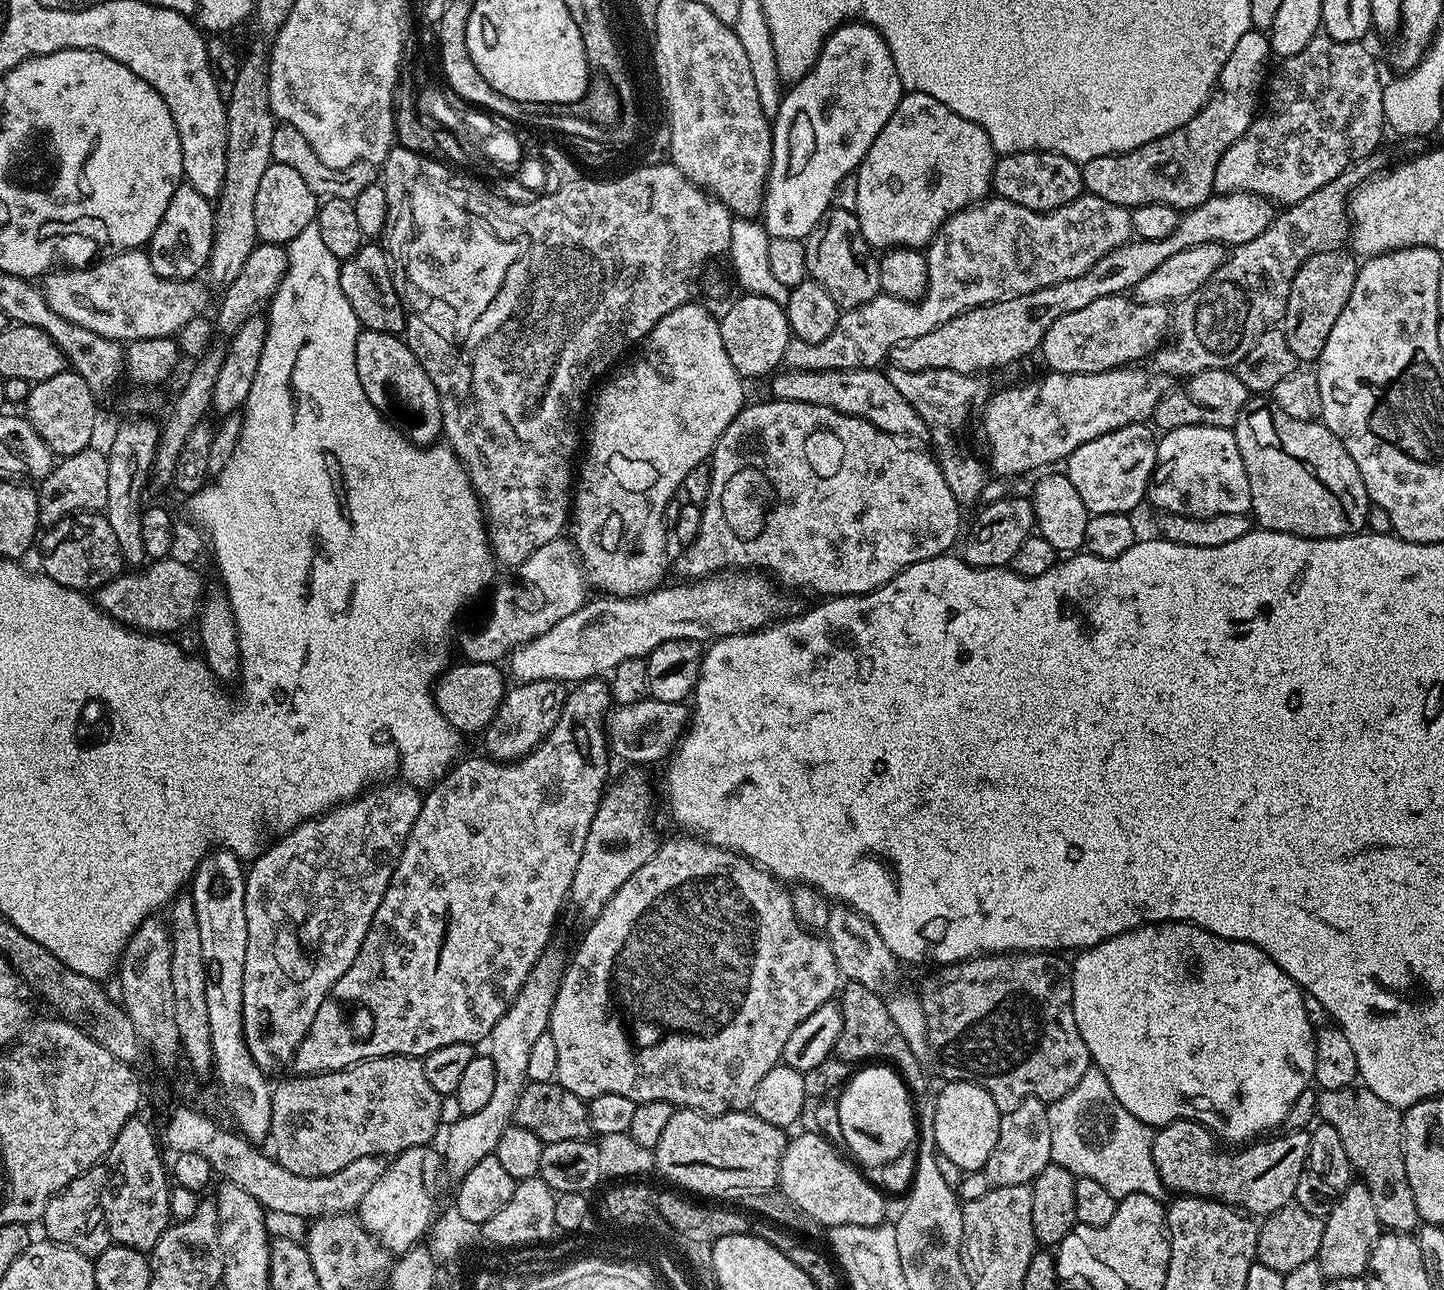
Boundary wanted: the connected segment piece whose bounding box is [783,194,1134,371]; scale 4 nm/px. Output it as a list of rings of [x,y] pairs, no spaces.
[[[995,194],[989,195],[960,212],[955,212],[936,231],[936,237],[926,248],[928,291],[919,300],[903,300],[881,294],[862,306],[841,311],[830,338],[822,338],[822,342],[813,344],[795,338],[789,339],[783,367],[824,371],[879,369],[883,365],[880,363],[883,360],[885,363],[893,350],[900,344],[905,344],[907,340],[922,338],[922,334],[930,334],[930,330],[950,322],[950,318],[958,314],[969,312],[971,308],[981,308],[999,300],[1018,298],[1039,288],[1078,278],[1089,272],[1106,254],[1129,243],[1133,236],[1131,211],[1114,202],[1106,202],[1106,198],[1081,194],[1074,202],[1053,212],[1035,212],[1026,206],[1018,206],[1018,202],[1010,202]]]

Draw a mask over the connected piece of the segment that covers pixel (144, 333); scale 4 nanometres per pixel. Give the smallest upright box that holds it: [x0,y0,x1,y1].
[42,250,209,342]

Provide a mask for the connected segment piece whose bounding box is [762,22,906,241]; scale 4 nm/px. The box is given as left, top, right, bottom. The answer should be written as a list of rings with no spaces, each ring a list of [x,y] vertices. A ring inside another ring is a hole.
[[[849,22],[834,29],[824,39],[824,45],[818,54],[816,65],[801,80],[795,81],[789,88],[792,89],[781,98],[780,109],[777,110],[776,116],[774,112],[774,119],[771,121],[772,165],[768,171],[768,186],[764,189],[762,223],[771,238],[794,238],[795,240],[805,241],[814,230],[814,226],[818,226],[822,214],[826,214],[828,209],[833,207],[838,182],[842,182],[842,178],[853,175],[856,169],[860,167],[860,163],[863,162],[864,156],[874,142],[874,138],[878,138],[882,126],[886,126],[886,122],[890,122],[890,114],[894,114],[894,110],[898,110],[898,102],[906,95],[906,89],[896,73],[894,58],[890,54],[890,46],[886,46],[882,34],[878,34],[876,28],[872,28],[863,22]]]

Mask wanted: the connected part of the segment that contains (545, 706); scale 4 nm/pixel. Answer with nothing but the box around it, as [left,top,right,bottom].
[482,680,569,762]

